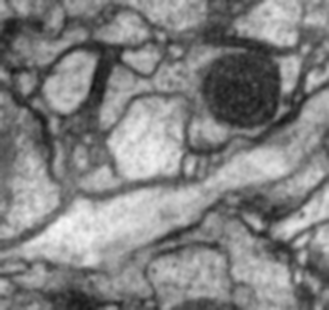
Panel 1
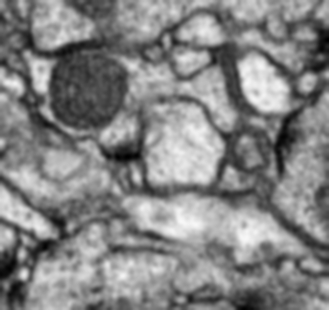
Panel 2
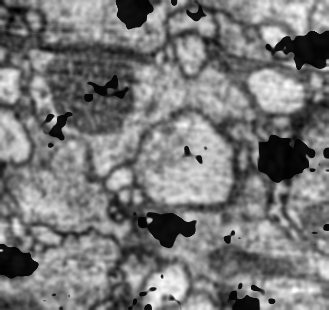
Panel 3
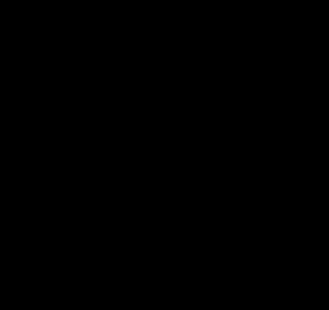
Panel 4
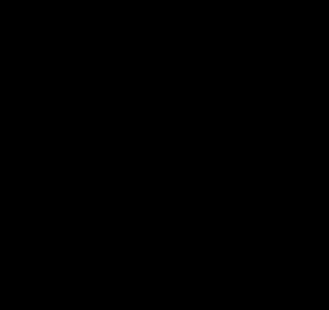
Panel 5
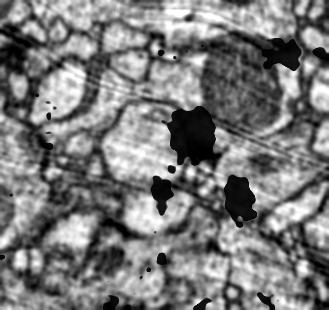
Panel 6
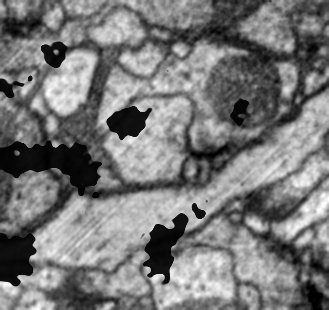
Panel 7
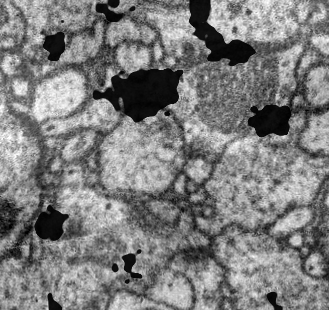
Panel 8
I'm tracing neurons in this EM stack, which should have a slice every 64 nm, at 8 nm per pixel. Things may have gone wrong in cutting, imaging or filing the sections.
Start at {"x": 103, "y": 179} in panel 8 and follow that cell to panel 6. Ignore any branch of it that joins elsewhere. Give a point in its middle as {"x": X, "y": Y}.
{"x": 147, "y": 145}

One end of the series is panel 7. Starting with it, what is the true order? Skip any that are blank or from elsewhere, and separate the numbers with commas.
7, 1, 2, 6, 8, 3

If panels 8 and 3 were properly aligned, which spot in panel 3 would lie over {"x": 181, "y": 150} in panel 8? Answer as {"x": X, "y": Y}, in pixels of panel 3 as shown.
{"x": 137, "y": 157}

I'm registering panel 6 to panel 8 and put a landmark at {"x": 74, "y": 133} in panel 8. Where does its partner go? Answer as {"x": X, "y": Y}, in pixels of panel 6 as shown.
{"x": 70, "y": 133}

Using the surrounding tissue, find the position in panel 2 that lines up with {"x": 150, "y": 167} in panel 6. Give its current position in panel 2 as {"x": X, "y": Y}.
{"x": 177, "y": 177}

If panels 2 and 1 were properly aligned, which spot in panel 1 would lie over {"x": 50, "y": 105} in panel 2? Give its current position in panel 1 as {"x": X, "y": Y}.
{"x": 277, "y": 104}

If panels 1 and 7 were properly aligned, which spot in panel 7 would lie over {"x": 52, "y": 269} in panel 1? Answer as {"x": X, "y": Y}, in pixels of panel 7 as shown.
{"x": 54, "y": 268}

